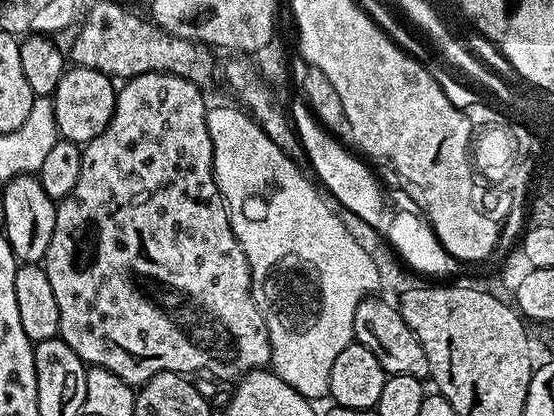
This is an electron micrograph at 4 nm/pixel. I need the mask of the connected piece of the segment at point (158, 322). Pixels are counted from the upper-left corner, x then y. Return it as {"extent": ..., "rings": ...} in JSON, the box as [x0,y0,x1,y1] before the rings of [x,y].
{"extent":[41,73,271,385],"rings":[[[141,73],[126,80],[118,88],[109,125],[105,125],[105,129],[97,133],[93,141],[82,144],[81,174],[77,177],[77,185],[73,185],[73,193],[58,200],[53,241],[49,241],[47,256],[41,264],[47,271],[49,285],[53,285],[53,294],[57,297],[58,338],[63,339],[65,345],[69,345],[69,349],[73,349],[73,353],[83,359],[84,364],[109,369],[109,373],[117,373],[121,381],[132,385],[147,383],[149,377],[157,377],[157,373],[166,371],[178,371],[188,377],[194,376],[194,371],[203,371],[199,373],[215,381],[238,381],[250,371],[266,368],[271,362],[271,342],[267,336],[267,326],[251,296],[249,261],[233,233],[227,204],[215,183],[213,141],[209,137],[207,124],[209,103],[203,100],[199,91],[202,91],[200,84],[190,83],[185,81],[185,77],[170,73]]]}

